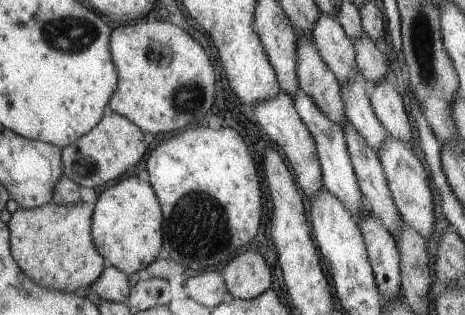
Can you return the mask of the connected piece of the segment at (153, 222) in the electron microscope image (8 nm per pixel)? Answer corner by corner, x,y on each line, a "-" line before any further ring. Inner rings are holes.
136,176
121,178
117,184
105,188
91,217
91,236
97,252
107,265
122,270
126,275
140,273
157,257
163,255
163,213
151,185

